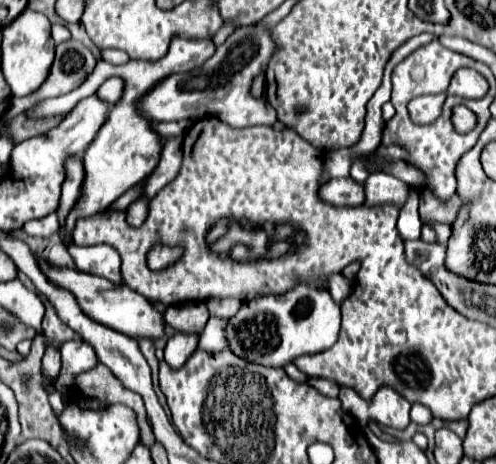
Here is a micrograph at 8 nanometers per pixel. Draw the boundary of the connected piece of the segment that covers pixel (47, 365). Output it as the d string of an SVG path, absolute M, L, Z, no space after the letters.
M46 346L45 354L42 359L42 374L44 379L55 380L61 370L61 354L53 346Z

